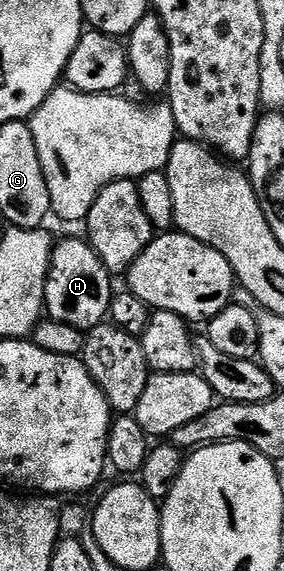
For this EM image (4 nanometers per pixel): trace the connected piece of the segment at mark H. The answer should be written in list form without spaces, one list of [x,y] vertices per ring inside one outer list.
[[[68,236],[65,240],[57,239],[52,249],[52,265],[46,278],[46,290],[44,291],[44,312],[47,319],[64,322],[66,326],[74,326],[81,330],[97,328],[108,320],[110,302],[114,295],[112,288],[113,277],[104,263],[98,258],[98,254],[92,249],[87,239],[76,236]]]

